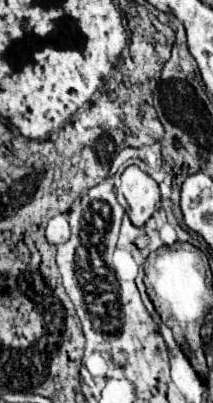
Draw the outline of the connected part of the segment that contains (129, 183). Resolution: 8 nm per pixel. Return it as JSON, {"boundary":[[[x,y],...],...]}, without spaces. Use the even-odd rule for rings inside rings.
{"boundary":[[[130,165],[120,175],[120,185],[116,189],[116,195],[134,227],[146,225],[146,221],[156,211],[156,205],[160,203],[158,183],[136,165]]]}

